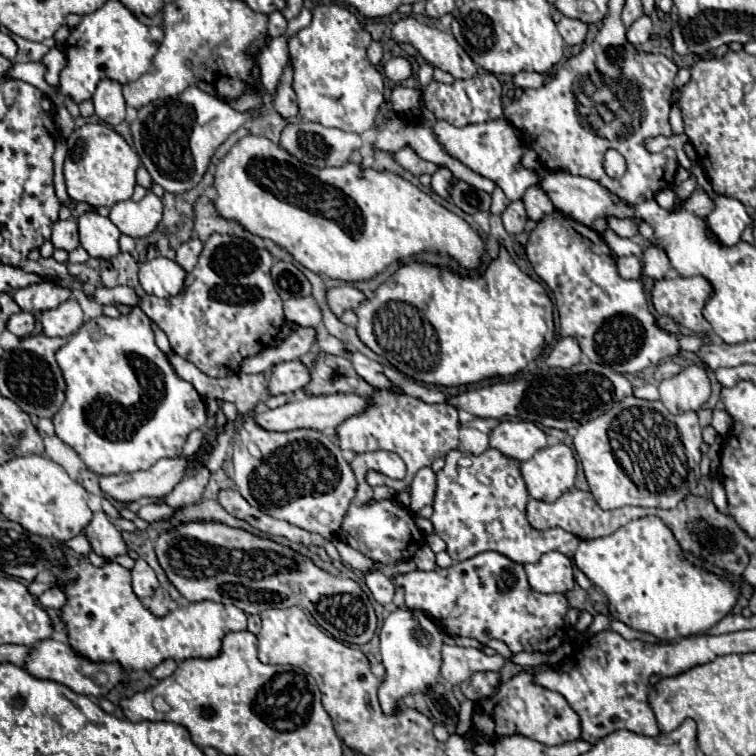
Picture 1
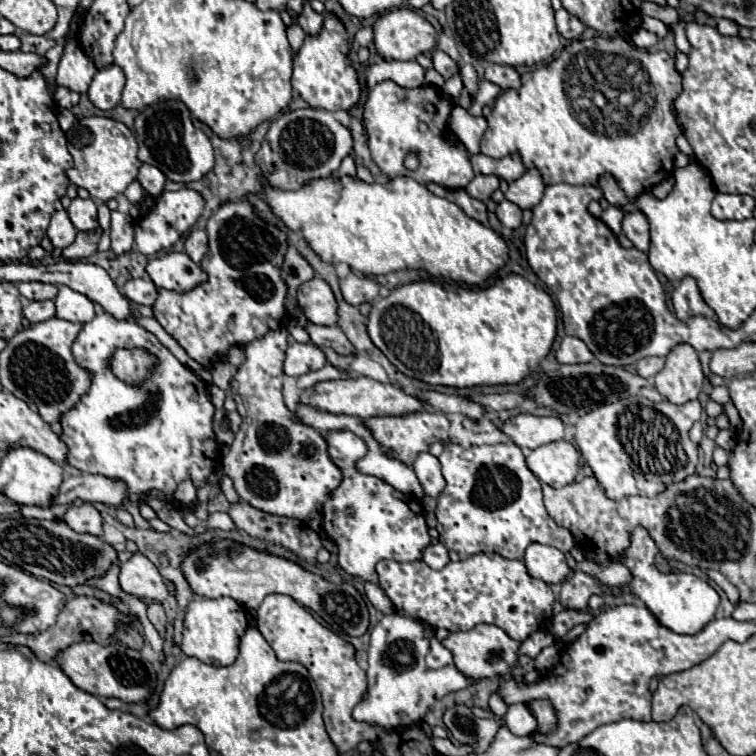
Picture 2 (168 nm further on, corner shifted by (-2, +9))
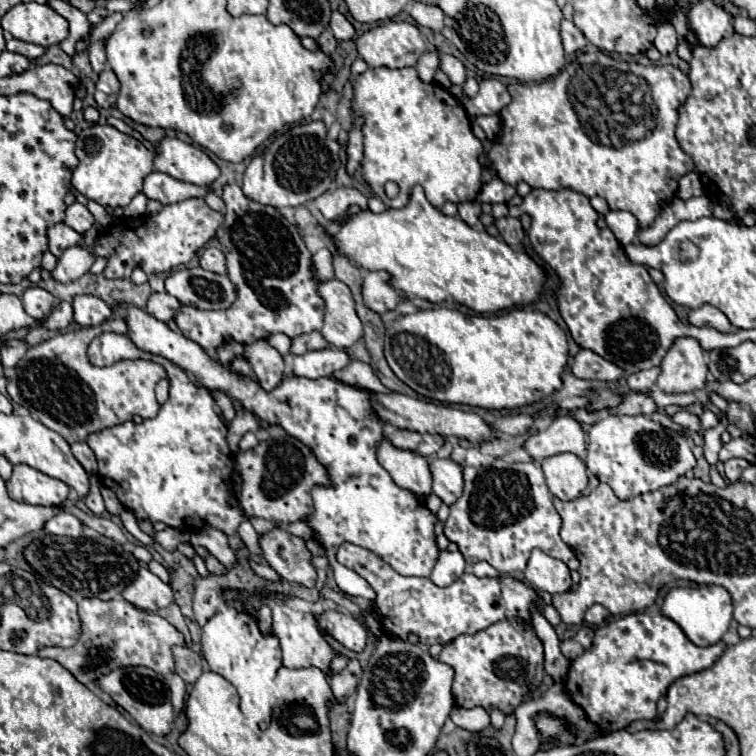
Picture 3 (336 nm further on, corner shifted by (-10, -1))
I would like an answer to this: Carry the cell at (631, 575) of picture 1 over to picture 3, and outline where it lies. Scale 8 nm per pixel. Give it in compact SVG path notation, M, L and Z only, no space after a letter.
M698 585L698 587L678 587L672 589L664 597L662 613L670 617L674 623L682 627L682 631L688 635L688 639L698 647L714 645L722 639L722 635L728 631L732 621L732 597L730 593L720 585Z

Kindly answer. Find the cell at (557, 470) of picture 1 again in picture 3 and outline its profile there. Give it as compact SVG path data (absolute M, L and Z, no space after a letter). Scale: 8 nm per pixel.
M558 453L544 459L542 471L548 481L550 493L562 501L580 497L588 487L586 465L574 453Z

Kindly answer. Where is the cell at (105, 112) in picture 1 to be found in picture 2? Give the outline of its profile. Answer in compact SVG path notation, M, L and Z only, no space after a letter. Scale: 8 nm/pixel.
M110 65L94 75L88 89L88 97L98 109L110 111L120 105L122 89L124 89L124 73L118 65Z

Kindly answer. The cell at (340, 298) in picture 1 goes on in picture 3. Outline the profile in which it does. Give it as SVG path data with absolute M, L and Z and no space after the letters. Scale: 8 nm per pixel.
M364 271L364 303L380 315L406 301L404 293L390 285L390 279L392 277L386 271Z

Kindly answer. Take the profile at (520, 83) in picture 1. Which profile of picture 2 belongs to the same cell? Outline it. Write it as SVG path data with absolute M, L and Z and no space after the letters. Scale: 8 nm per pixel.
M486 65L486 73L484 77L496 85L500 85L502 89L516 89L518 85L522 85L522 77L516 71L516 67L510 65Z

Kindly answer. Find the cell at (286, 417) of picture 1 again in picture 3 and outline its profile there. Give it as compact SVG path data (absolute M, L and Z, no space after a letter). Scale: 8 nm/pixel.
M374 393L372 397L372 407L374 413L384 419L390 425L396 425L400 429L416 431L416 433L436 433L442 437L458 437L458 439L468 439L470 443L486 443L494 439L494 427L484 421L476 413L466 413L454 407L444 407L444 405L434 405L428 401L412 399L402 393Z

